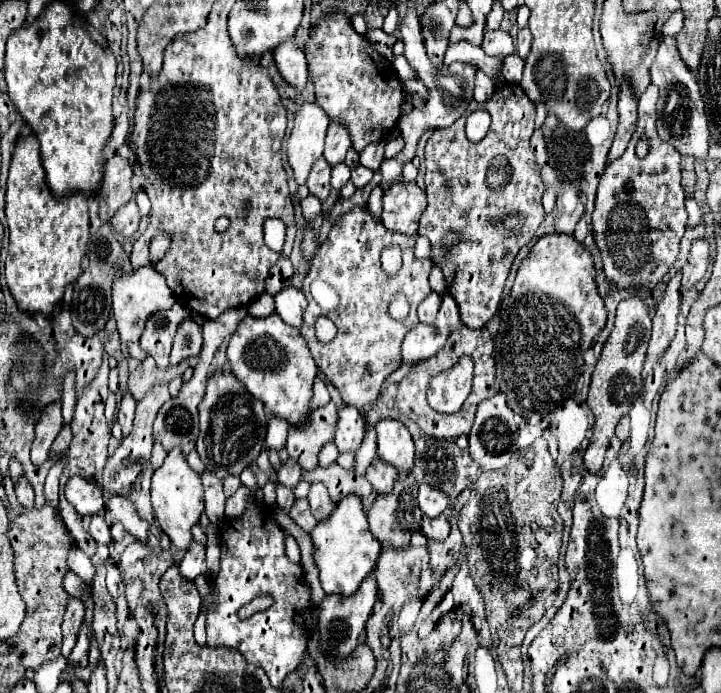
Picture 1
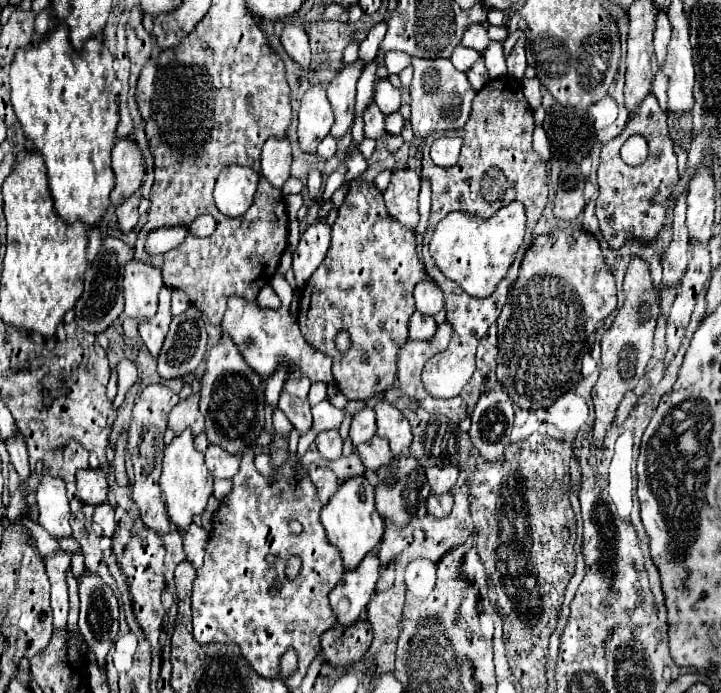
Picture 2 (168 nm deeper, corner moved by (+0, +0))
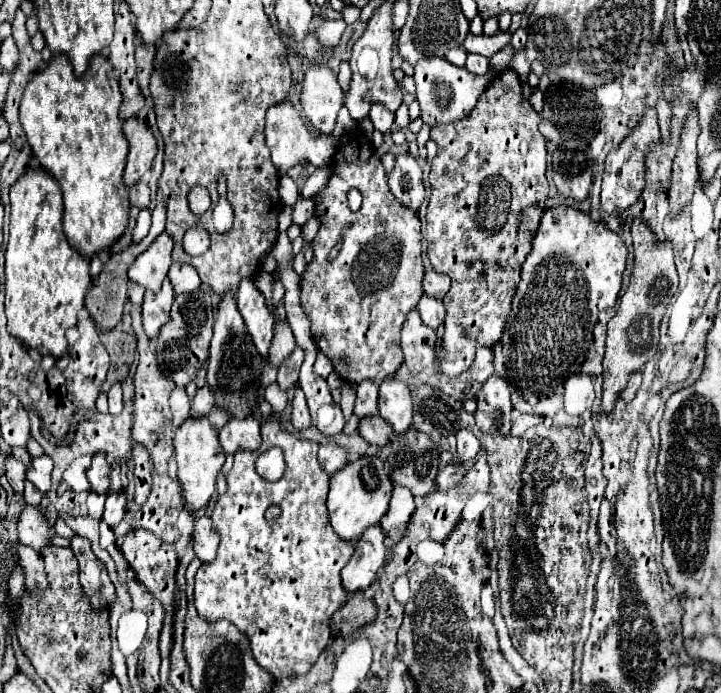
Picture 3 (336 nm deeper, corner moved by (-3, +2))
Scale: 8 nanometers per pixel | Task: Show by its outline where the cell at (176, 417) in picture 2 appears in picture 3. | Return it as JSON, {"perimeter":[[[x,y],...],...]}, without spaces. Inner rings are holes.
{"perimeter":[[[209,385],[197,389],[197,395],[195,395],[195,399],[193,399],[193,413],[199,415],[199,417],[201,417],[201,415],[207,415],[213,405],[215,405],[215,399],[213,399],[213,393],[211,393]]]}

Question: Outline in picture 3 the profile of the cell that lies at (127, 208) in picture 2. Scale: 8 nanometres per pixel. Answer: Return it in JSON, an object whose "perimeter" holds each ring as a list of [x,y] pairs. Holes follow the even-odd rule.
{"perimeter":[[[145,181],[135,183],[129,189],[129,199],[131,199],[131,205],[135,205],[139,209],[145,209],[149,205],[149,185]]]}

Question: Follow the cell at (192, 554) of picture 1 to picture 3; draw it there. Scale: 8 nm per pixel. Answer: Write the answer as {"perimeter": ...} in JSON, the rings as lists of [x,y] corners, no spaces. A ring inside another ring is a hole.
{"perimeter":[[[201,517],[195,521],[195,531],[193,531],[193,547],[195,547],[195,555],[203,561],[203,563],[211,563],[215,559],[217,553],[217,545],[219,545],[219,533],[217,529],[213,529],[213,521],[211,517]]]}

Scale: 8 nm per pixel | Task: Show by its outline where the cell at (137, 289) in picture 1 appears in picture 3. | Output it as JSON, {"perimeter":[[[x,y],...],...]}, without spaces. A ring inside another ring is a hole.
{"perimeter":[[[163,231],[147,251],[143,251],[129,269],[129,279],[135,283],[159,291],[161,281],[167,277],[171,267],[171,251],[173,251],[173,237]]]}

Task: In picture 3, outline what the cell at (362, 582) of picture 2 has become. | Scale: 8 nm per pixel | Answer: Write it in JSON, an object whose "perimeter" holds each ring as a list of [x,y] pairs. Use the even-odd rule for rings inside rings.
{"perimeter":[[[373,525],[367,529],[367,533],[363,533],[363,537],[359,537],[351,561],[341,571],[343,587],[349,593],[367,589],[375,581],[379,569],[385,565],[385,559],[385,533],[381,525]]]}

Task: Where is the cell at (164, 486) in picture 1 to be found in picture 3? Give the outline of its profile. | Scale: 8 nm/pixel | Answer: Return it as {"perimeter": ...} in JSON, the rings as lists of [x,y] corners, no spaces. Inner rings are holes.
{"perimeter":[[[189,417],[185,419],[173,437],[175,443],[175,453],[177,453],[177,463],[179,463],[179,483],[183,487],[183,497],[187,501],[187,509],[197,511],[205,507],[215,493],[215,483],[217,475],[225,463],[225,453],[223,447],[219,445],[219,431],[209,423],[209,417]]]}

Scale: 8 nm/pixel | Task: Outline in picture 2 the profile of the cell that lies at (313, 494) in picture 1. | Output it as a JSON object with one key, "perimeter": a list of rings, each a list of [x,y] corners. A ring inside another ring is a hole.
{"perimeter":[[[312,465],[312,467],[310,467],[310,481],[312,481],[312,485],[316,487],[316,495],[318,495],[320,505],[326,505],[326,503],[330,501],[330,497],[338,491],[336,475],[334,475],[330,469]]]}

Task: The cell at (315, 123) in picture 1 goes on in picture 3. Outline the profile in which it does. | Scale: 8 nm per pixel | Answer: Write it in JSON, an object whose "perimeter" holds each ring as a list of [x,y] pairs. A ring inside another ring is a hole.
{"perimeter":[[[325,65],[305,73],[301,107],[315,131],[329,135],[335,127],[337,113],[343,107],[343,91],[337,83],[337,73]]]}

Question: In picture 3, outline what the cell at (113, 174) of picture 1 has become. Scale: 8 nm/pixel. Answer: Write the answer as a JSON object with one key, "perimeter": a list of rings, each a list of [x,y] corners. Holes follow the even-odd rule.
{"perimeter":[[[137,117],[127,119],[123,123],[123,133],[129,141],[129,155],[123,181],[127,187],[131,187],[151,169],[151,163],[157,155],[157,141],[149,131],[147,123],[137,121]]]}

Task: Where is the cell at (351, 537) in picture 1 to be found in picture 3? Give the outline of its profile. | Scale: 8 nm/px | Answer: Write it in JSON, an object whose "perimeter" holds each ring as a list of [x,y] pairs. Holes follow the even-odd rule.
{"perimeter":[[[377,455],[359,457],[357,461],[351,461],[343,469],[339,469],[339,473],[333,473],[327,507],[331,525],[337,531],[337,535],[343,539],[359,539],[369,525],[379,523],[389,507],[391,491],[393,491],[393,481],[385,473],[383,461]]]}

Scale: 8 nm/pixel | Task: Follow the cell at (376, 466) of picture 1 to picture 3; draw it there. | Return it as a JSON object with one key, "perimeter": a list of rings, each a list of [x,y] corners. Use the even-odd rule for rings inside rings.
{"perimeter":[[[371,415],[371,417],[361,419],[361,423],[359,423],[359,435],[367,443],[383,447],[383,445],[389,443],[389,439],[393,435],[393,429],[391,429],[391,425],[387,425],[387,421],[383,421],[383,417]]]}

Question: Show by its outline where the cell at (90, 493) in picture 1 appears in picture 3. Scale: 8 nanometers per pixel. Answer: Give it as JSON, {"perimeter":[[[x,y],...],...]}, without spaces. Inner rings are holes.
{"perimeter":[[[95,453],[91,467],[87,469],[87,479],[91,483],[91,491],[105,495],[109,489],[109,471],[111,465],[105,459],[105,453]]]}

